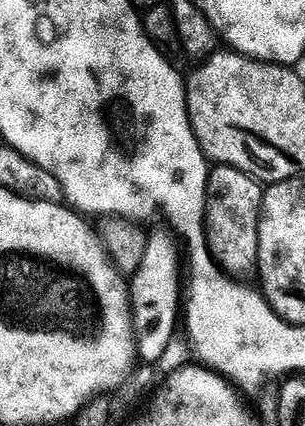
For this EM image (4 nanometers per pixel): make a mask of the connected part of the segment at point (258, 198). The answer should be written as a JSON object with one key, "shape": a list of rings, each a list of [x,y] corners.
{"shape":[[[226,164],[210,167],[205,191],[205,243],[217,267],[226,273],[258,271],[263,188],[243,170]]]}

